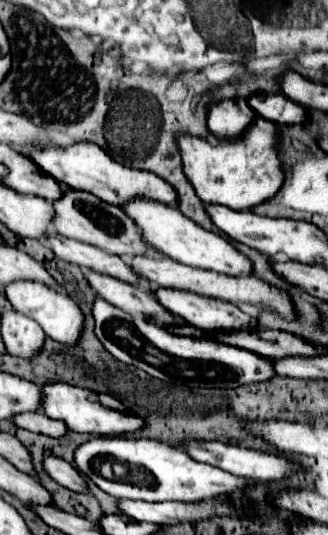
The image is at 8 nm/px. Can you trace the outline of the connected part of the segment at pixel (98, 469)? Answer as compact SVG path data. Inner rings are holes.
M95 436L83 442L75 452L73 460L77 470L95 482L103 492L115 498L131 498L145 502L199 502L229 494L253 480L243 480L217 466L195 462L183 450L149 438L125 438L125 436Z

